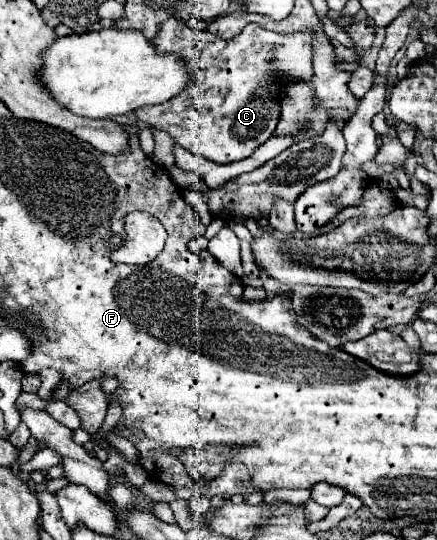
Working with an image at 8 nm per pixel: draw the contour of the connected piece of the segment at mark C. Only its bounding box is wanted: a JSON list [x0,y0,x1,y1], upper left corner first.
[135,19,313,163]

